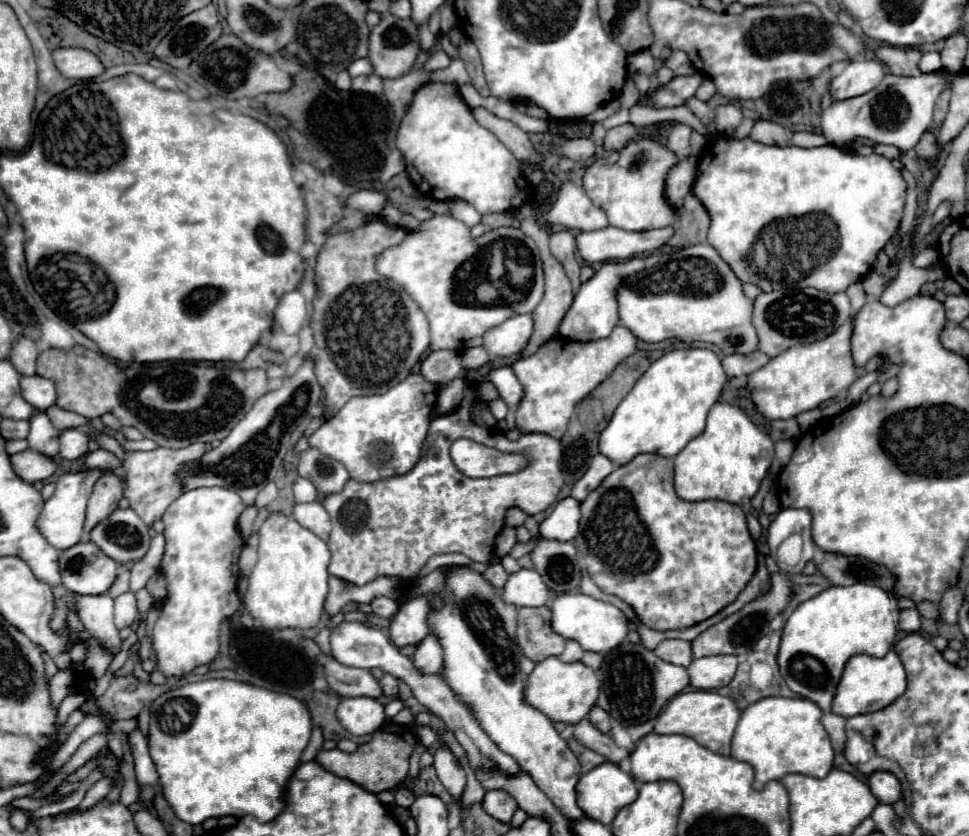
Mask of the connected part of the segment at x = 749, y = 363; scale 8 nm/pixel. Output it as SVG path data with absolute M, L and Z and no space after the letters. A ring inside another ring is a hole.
M762 351L750 353L750 355L728 355L722 357L722 367L728 373L728 377L742 377L742 375L750 375L752 371L758 371L760 367L764 367L764 363L768 363L768 355L764 355Z

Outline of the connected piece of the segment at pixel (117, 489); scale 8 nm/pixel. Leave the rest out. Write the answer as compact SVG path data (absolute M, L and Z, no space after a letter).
M108 473L102 479L98 479L92 497L88 501L84 535L82 535L84 541L88 541L88 531L92 531L96 523L102 523L108 515L112 515L112 511L118 509L120 499L122 499L122 485L114 473Z

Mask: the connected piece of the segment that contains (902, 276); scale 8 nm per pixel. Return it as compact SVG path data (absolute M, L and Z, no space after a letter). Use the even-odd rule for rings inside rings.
M910 243L910 247L906 249L902 263L900 263L900 271L898 277L888 285L888 289L882 293L880 301L884 305L898 305L910 297L916 297L920 293L920 287L928 281L938 281L938 279L946 279L946 271L944 267L936 267L936 269L918 269L912 265L912 249L914 243Z

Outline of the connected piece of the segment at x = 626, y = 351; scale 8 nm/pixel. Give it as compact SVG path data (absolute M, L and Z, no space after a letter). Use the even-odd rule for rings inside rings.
M624 325L614 327L612 335L596 341L566 341L558 351L550 345L542 345L536 355L520 359L512 365L516 377L524 387L524 397L516 409L518 429L522 433L536 431L560 439L566 425L574 413L576 403L580 403L588 393L592 393L602 381L606 381L616 365L636 351L636 337Z

